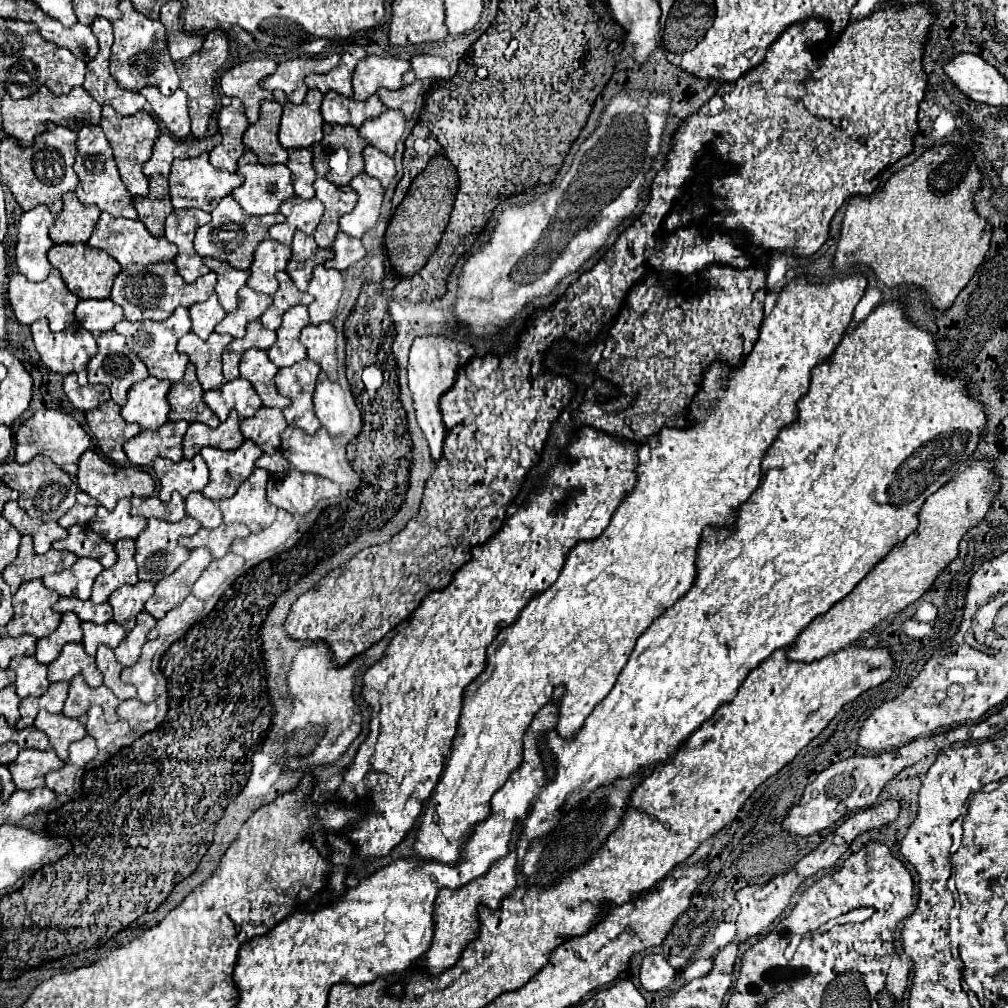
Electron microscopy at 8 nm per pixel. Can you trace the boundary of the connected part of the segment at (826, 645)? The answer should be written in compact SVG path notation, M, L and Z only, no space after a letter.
M972 461L958 481L952 481L930 495L920 507L920 523L916 531L902 543L894 545L890 553L878 561L874 569L844 599L840 599L840 603L836 603L836 607L830 607L824 615L818 615L812 625L798 635L796 643L786 653L788 661L812 663L856 645L862 633L868 633L886 617L920 599L920 595L930 589L936 575L958 555L958 543L966 529L974 527L986 515L998 487L1000 483L998 475L992 471L992 463Z

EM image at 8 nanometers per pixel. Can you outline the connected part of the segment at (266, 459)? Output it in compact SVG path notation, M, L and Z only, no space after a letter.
M276 451L276 453L272 453L272 455L262 455L258 461L256 461L256 467L262 467L262 469L266 469L266 471L270 471L270 473L282 473L282 471L288 471L290 469L290 463L282 457L282 453L280 451Z

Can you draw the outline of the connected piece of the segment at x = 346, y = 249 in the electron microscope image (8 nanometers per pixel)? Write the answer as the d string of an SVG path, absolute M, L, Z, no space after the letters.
M344 233L336 235L336 239L332 243L332 251L334 251L334 257L328 259L324 263L324 267L332 267L332 269L338 269L338 271L348 269L350 265L354 265L356 261L360 261L366 255L362 241L356 239L356 237L344 235Z

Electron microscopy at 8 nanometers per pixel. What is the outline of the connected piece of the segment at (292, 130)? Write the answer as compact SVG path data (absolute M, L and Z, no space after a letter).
M310 89L306 99L300 105L294 105L286 99L282 91L272 91L274 99L282 105L282 121L278 131L278 141L286 151L294 151L300 147L310 147L312 143L322 139L322 93Z

